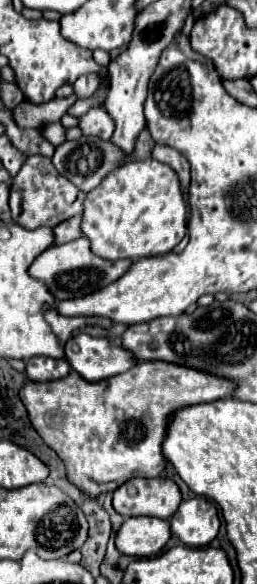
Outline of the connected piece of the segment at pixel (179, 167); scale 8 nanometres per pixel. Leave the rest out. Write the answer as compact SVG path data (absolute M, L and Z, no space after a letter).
M157 144L153 148L153 158L171 166L177 172L177 176L181 180L181 188L183 188L183 198L189 200L189 164L187 164L185 156L181 156L177 150L173 150L165 144Z

